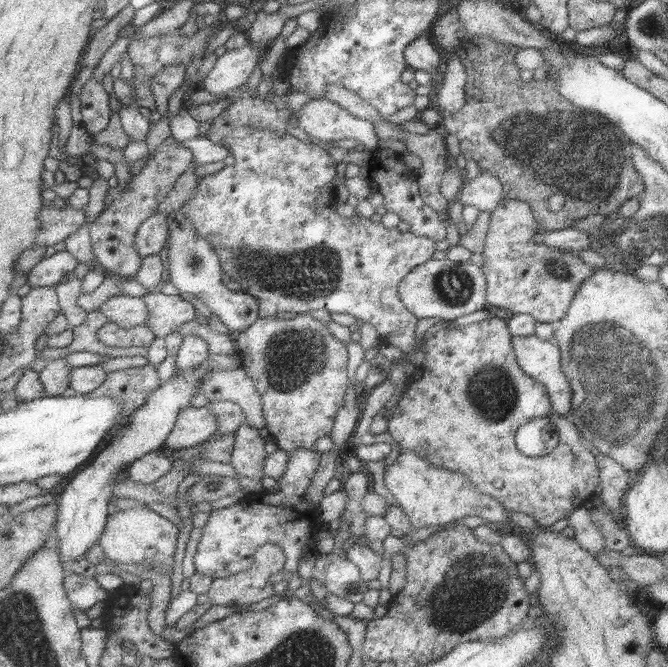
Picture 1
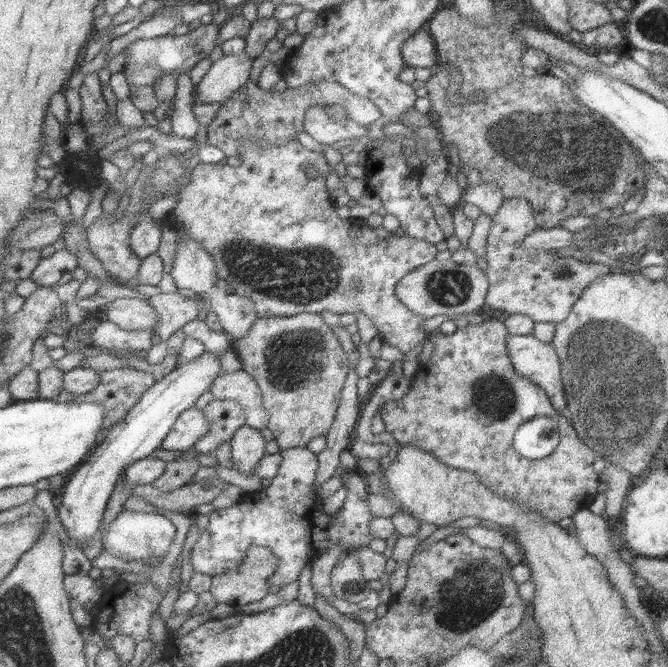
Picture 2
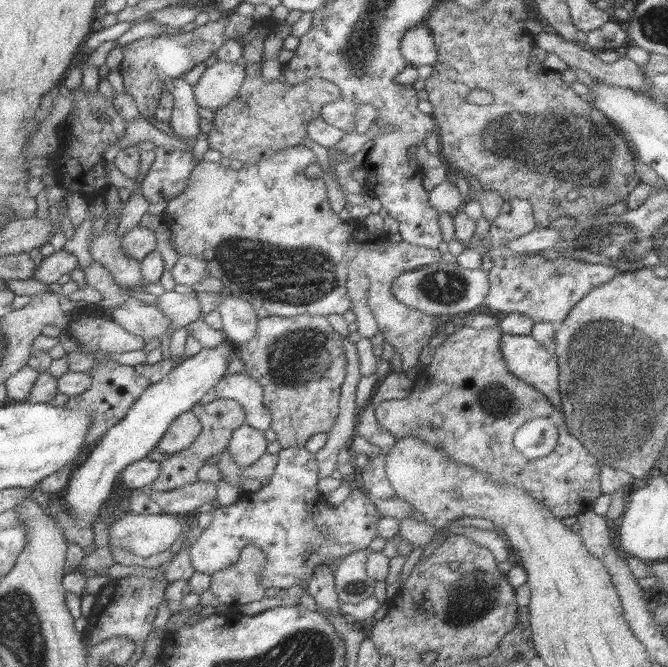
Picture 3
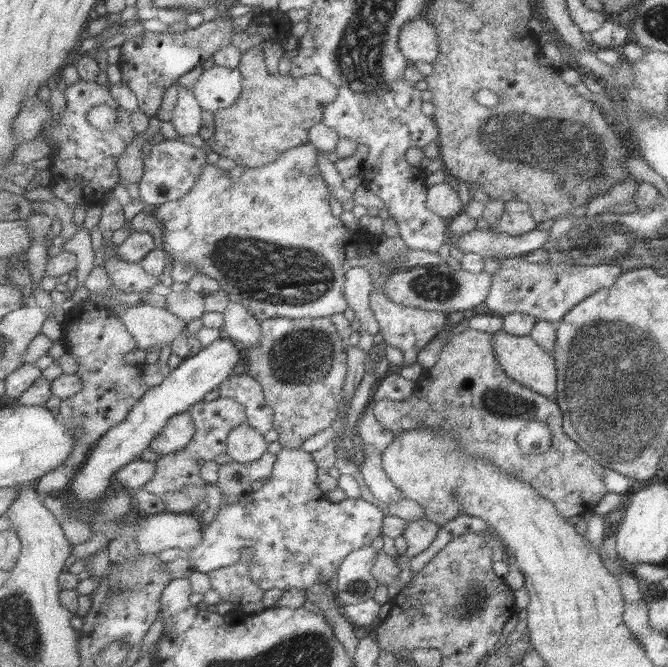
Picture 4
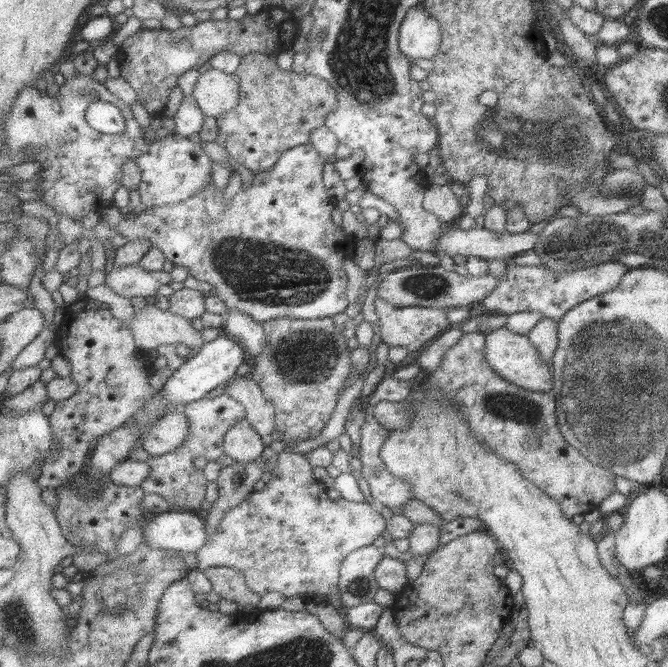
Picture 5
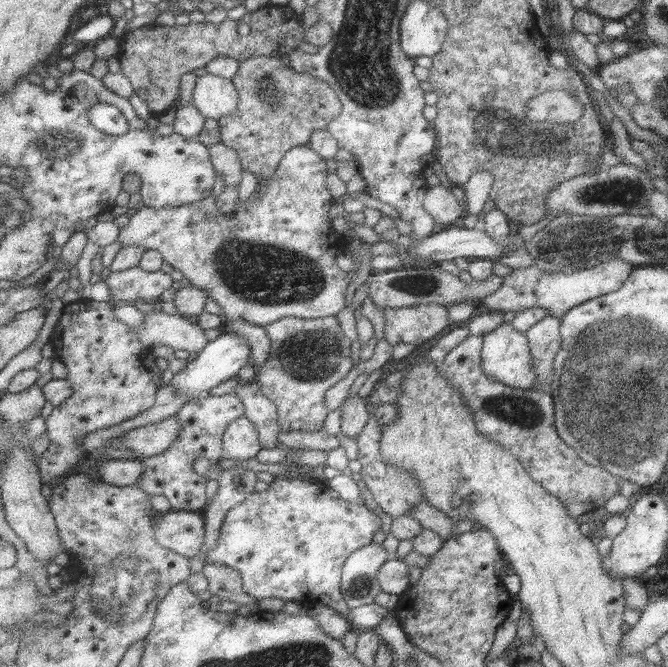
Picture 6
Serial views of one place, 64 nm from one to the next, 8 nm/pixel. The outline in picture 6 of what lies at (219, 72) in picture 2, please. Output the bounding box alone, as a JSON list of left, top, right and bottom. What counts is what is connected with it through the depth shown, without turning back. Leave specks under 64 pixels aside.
[194,72,240,120]

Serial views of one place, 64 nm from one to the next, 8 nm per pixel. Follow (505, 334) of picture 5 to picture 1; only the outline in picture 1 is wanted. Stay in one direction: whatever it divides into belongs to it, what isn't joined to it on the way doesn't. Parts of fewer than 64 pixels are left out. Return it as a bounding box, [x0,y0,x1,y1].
[511,336,571,416]

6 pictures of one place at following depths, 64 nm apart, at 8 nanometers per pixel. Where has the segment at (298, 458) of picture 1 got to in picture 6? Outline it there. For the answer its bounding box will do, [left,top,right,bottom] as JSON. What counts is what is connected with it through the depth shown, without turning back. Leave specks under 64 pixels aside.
[204,457,380,618]

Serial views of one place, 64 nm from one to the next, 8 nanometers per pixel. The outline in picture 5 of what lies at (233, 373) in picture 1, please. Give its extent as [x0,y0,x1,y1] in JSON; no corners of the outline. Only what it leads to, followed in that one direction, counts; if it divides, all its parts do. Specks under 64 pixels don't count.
[224,374,277,446]

